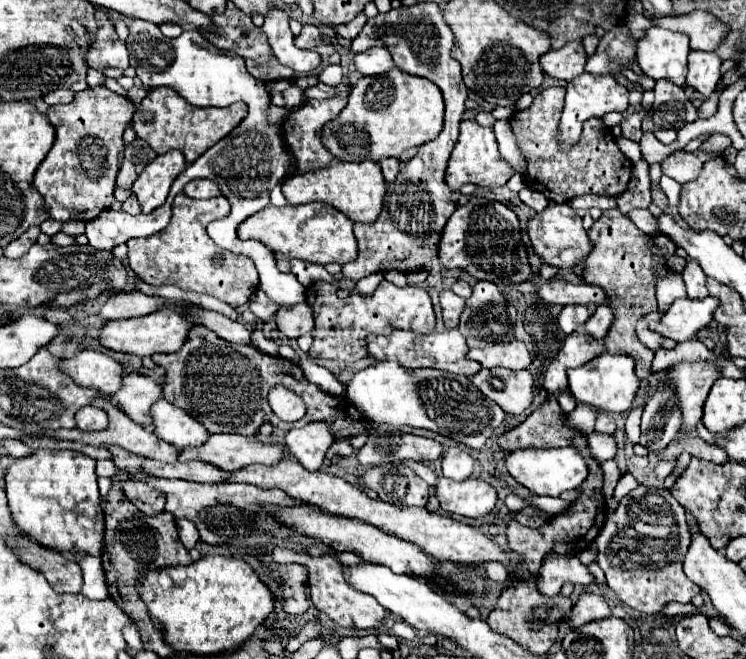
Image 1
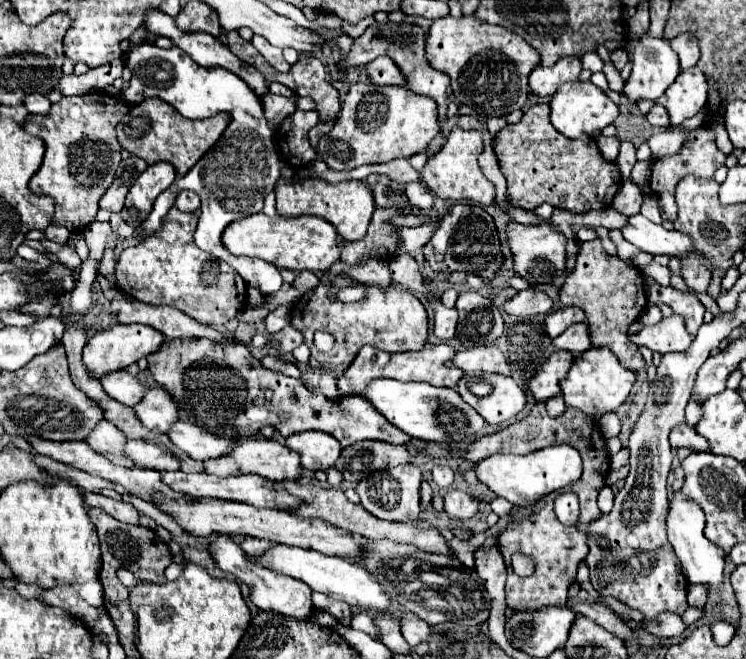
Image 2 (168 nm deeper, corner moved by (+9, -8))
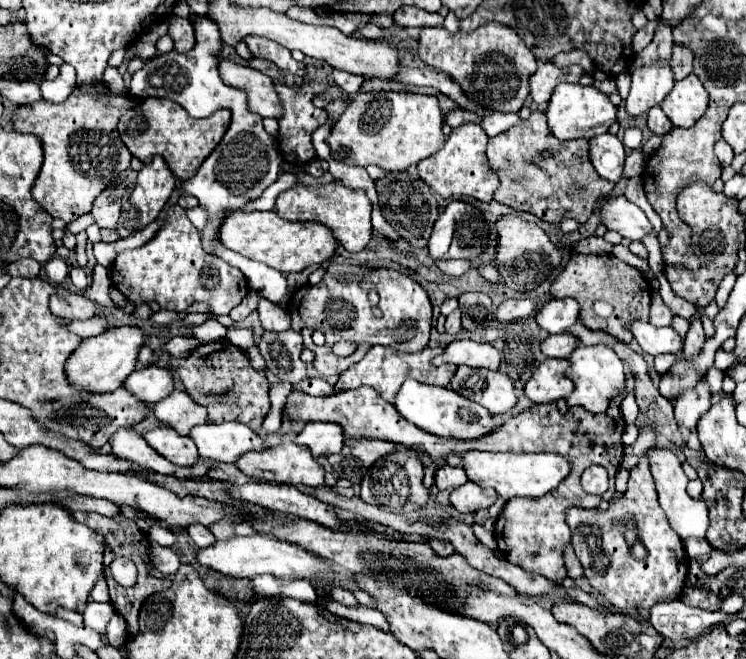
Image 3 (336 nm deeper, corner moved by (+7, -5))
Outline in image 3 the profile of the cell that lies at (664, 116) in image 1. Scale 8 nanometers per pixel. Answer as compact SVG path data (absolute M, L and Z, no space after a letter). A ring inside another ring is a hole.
M655 107L649 111L649 119L647 119L647 127L651 129L651 133L655 135L665 135L673 129L671 121L667 119L667 115L661 111L661 107Z

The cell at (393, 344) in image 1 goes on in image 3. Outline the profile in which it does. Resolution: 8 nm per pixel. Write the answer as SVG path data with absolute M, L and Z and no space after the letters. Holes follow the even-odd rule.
M375 345L369 349L369 353L355 365L351 365L347 371L341 373L339 381L335 383L335 391L347 391L347 389L357 389L361 385L369 385L373 387L385 401L393 403L395 401L395 395L399 393L403 381L407 377L419 381L419 383L425 383L425 385L437 385L437 387L447 387L451 377L455 375L455 365L439 365L435 367L433 365L433 359L437 355L441 355L443 349L441 347L425 347L417 353L401 353L397 349L391 349L391 347L381 347L381 345Z

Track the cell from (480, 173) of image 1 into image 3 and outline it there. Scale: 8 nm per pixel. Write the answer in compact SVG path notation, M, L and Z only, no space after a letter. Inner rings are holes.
M467 123L467 125L453 129L441 151L437 151L433 157L419 161L419 165L417 165L419 177L435 193L439 193L445 199L465 195L465 197L475 197L483 203L489 203L493 199L495 189L499 187L499 177L487 163L487 155L485 155L487 141L489 141L487 133L477 123Z

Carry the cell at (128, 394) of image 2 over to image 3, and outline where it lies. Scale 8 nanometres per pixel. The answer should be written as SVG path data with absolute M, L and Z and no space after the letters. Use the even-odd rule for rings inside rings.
M159 365L133 371L123 385L131 389L131 393L135 393L135 397L143 399L147 405L155 405L175 389L173 373L167 367L159 367Z

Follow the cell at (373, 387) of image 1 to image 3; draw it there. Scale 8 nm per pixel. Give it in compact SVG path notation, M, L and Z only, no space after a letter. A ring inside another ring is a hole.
M407 379L403 383L403 387L401 387L401 391L395 399L395 407L413 425L425 429L427 433L441 435L441 437L453 437L453 439L469 441L469 439L485 437L485 435L489 435L497 429L497 423L495 423L493 415L485 407L461 397L453 389L423 385L415 379Z

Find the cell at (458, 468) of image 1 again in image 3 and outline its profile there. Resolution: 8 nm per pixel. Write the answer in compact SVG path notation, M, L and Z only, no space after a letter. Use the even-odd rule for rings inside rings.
M443 465L437 473L435 473L435 487L437 489L447 489L447 491L453 491L461 485L465 485L467 481L467 475L465 475L465 469L463 467L451 467L451 465Z

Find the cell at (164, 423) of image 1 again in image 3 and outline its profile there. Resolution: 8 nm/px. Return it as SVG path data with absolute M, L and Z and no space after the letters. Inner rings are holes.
M223 423L223 425L197 425L191 431L199 455L203 459L213 459L219 463L235 463L247 451L267 449L265 441L243 423Z

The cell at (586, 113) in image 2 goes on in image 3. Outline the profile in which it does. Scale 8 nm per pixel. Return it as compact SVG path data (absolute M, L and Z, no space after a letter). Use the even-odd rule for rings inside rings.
M561 83L555 87L549 107L547 107L547 125L551 133L561 139L561 141L571 141L571 139L591 139L595 135L607 133L609 127L617 121L617 107L609 101L605 93L601 93L595 87L581 87L579 83Z

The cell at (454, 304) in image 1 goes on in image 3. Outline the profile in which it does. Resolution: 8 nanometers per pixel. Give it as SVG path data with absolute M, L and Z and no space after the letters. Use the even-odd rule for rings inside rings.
M455 309L455 311L447 317L445 329L447 329L447 333L451 333L451 335L455 335L455 333L461 331L461 309Z

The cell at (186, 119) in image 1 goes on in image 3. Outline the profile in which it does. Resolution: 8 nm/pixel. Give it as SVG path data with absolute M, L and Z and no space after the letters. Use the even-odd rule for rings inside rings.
M143 99L137 107L123 113L119 121L119 135L131 155L137 157L141 163L149 163L155 155L161 155L171 173L179 181L187 181L197 173L199 165L219 145L229 127L229 117L231 113L223 109L215 111L207 119L195 119L187 111L183 111L183 107L169 99Z

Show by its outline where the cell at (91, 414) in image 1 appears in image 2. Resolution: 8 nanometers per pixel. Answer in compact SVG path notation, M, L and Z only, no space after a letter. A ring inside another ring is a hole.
M99 420L99 422L93 426L93 430L89 432L89 436L85 438L85 444L87 444L91 450L103 454L107 460L111 460L111 462L115 462L115 464L135 466L135 464L121 452L125 440L127 440L125 434L119 432L111 422Z

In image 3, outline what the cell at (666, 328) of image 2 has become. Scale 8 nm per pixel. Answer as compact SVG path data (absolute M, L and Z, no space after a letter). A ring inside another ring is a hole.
M633 321L629 331L637 339L643 353L661 355L661 353L677 353L683 347L683 339L673 327L655 327L645 321Z

